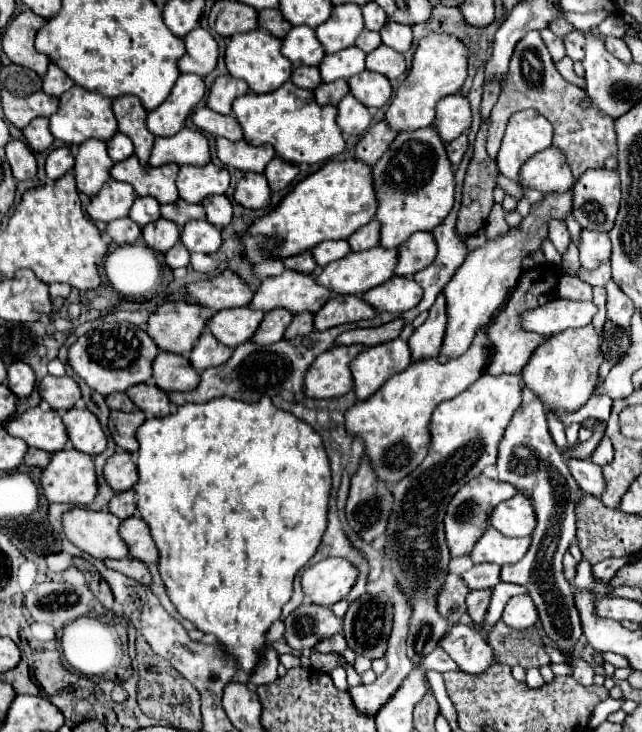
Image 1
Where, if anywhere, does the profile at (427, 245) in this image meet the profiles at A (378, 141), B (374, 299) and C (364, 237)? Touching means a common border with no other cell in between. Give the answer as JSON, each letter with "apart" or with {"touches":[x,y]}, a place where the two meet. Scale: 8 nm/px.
{"A":"apart","B":{"touches":[402,276]},"C":"apart"}

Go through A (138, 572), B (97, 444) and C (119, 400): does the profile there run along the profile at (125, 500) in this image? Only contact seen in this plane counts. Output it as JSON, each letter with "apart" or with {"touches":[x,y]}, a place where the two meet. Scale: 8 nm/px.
{"A":"apart","B":"apart","C":"apart"}

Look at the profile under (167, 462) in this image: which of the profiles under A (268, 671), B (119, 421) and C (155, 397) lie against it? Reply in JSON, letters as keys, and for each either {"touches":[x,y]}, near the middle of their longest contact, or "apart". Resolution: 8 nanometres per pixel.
{"A":{"touches":[260,660]},"B":{"touches":[136,437]},"C":{"touches":[160,416]}}

